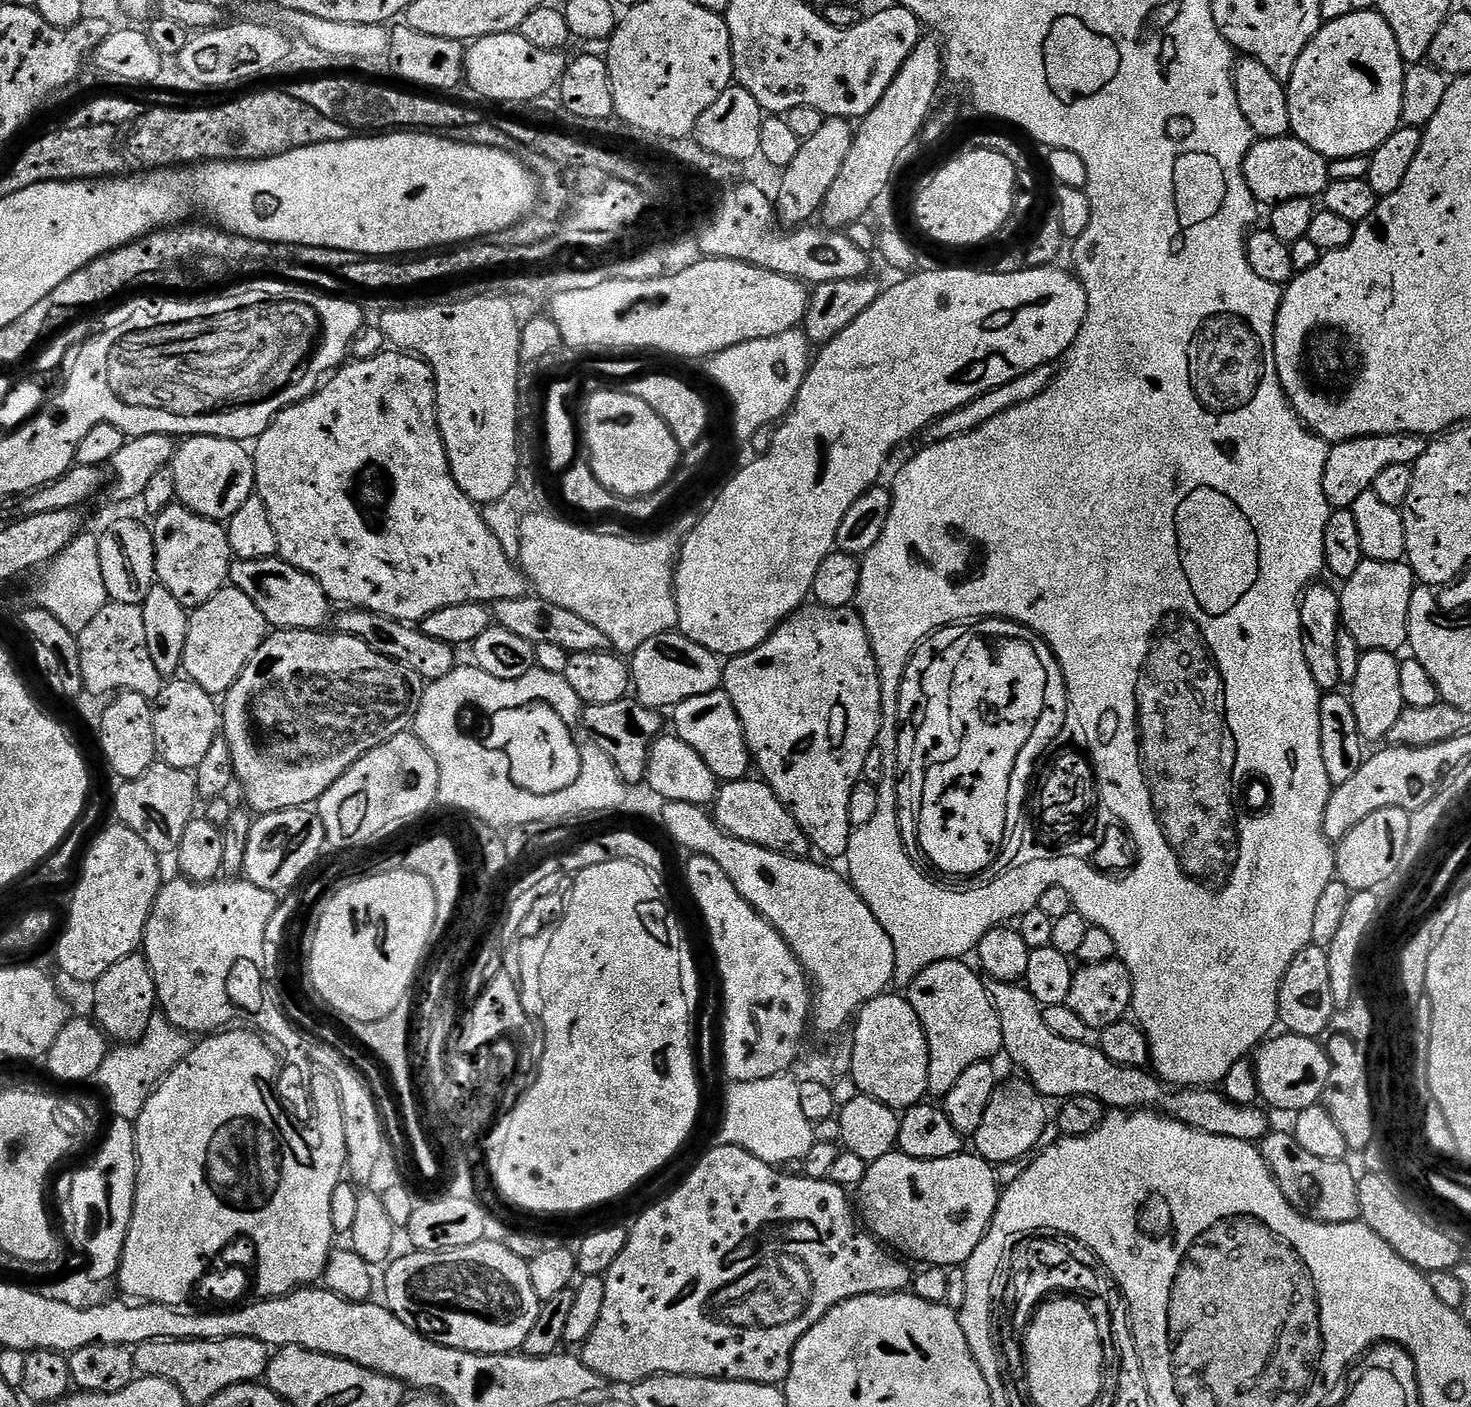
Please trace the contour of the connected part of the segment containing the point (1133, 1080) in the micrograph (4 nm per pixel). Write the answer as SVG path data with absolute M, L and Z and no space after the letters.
M988 978L984 980L984 989L992 999L994 1010L998 1014L998 1022L1002 1022L1003 1051L1006 1056L1008 1052L1009 1058L1021 1068L1019 1071L1040 1091L1041 1096L1044 1097L1048 1092L1065 1092L1069 1098L1078 1096L1098 1098L1108 1110L1159 1110L1165 1116L1181 1120L1186 1126L1222 1138L1259 1142L1268 1135L1270 1125L1263 1107L1256 1104L1239 1104L1225 1096L1223 1091L1213 1090L1208 1086L1169 1086L1151 1071L1144 1068L1127 1068L1124 1064L1106 1058L1106 1054L1102 1054L1102 1050L1095 1043L1070 1042L1066 1038L1058 1038L1058 1034L1054 1034L1054 1030L1046 1026L1042 1005L1028 993L1027 987L1020 984L1007 984Z

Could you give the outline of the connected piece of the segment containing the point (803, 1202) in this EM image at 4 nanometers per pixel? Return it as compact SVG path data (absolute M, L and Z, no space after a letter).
M728 1145L725 1149L713 1152L712 1156L707 1157L704 1164L696 1169L695 1174L687 1173L684 1176L685 1180L665 1200L658 1201L653 1208L646 1209L637 1218L636 1225L630 1228L625 1248L604 1276L606 1302L602 1302L602 1318L598 1318L598 1326L594 1326L590 1338L582 1345L584 1364L590 1366L590 1370L594 1370L597 1377L604 1379L605 1376L606 1379L625 1386L634 1385L639 1380L651 1376L670 1374L715 1376L722 1380L745 1380L755 1384L779 1385L787 1380L790 1374L794 1346L798 1346L800 1339L830 1309L841 1304L843 1300L866 1294L902 1292L911 1285L914 1279L913 1269L908 1269L903 1264L905 1261L895 1251L889 1250L871 1232L862 1227L854 1211L853 1201L852 1204L848 1201L849 1193L839 1188L837 1184L831 1184L828 1179L810 1180L803 1174L787 1176L784 1173L787 1171L767 1164L762 1158L755 1157L754 1154L736 1145Z

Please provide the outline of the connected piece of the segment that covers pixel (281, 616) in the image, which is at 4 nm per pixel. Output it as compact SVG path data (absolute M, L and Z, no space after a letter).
M276 556L261 560L236 560L232 565L230 584L231 587L242 590L242 594L246 594L246 598L250 598L250 602L254 602L258 610L262 610L269 626L276 630L297 628L314 632L323 629L327 625L324 623L327 622L328 615L329 620L333 615L333 601L328 599L326 590L322 590L320 583Z

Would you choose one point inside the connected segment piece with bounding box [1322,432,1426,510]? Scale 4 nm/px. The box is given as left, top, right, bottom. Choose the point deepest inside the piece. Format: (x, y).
(1351, 466)

